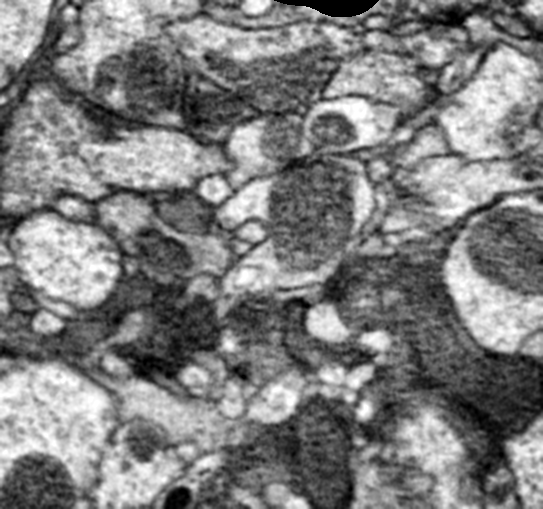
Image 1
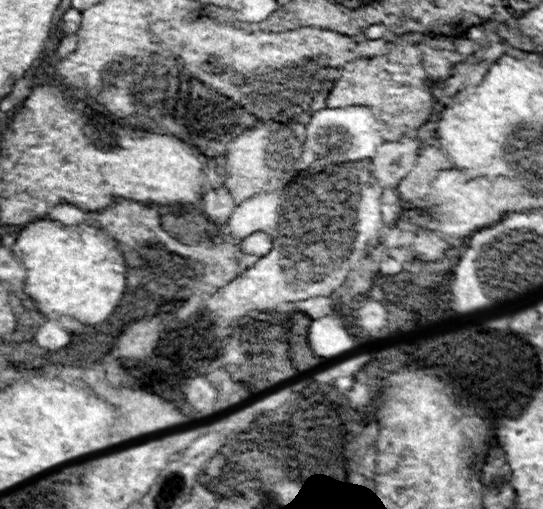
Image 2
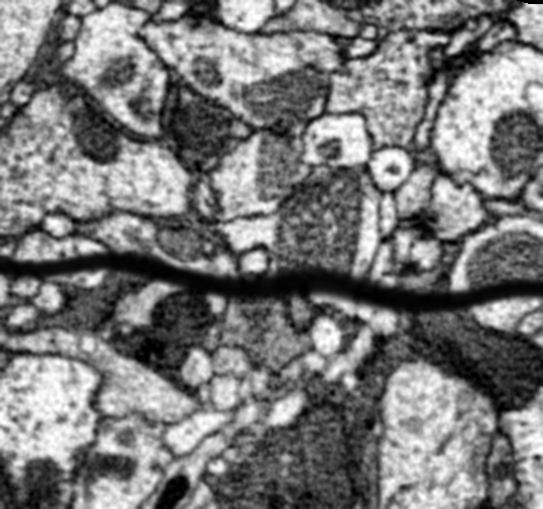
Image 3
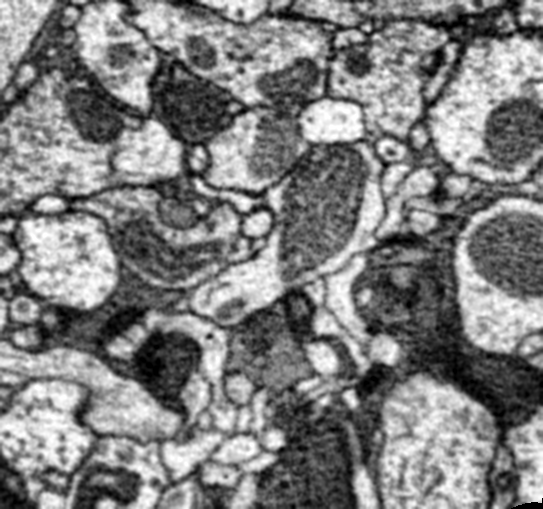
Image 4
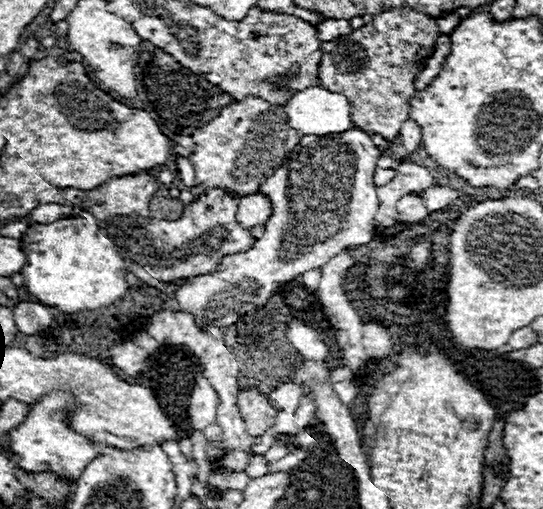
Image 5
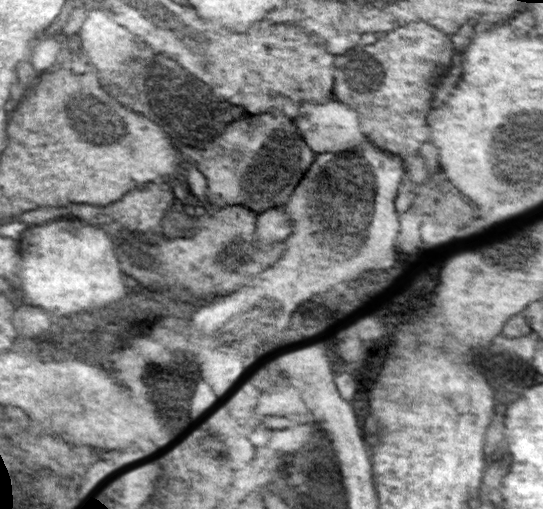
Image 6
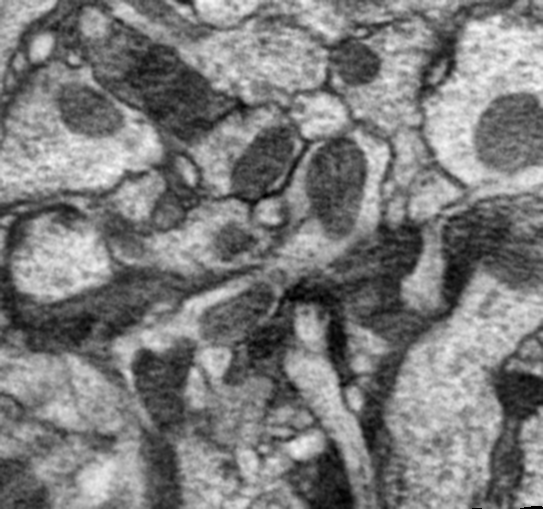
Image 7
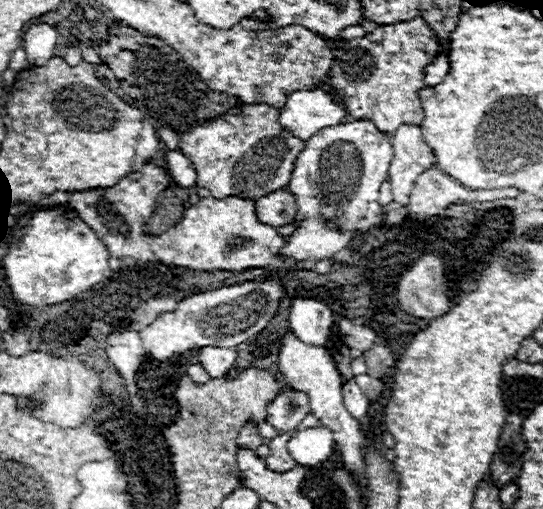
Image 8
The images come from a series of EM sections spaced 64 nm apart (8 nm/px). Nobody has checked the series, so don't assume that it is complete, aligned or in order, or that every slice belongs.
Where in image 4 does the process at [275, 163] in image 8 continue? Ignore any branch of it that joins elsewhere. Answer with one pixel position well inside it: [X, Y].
[259, 149]

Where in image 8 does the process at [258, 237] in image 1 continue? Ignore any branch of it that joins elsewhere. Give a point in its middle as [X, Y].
[279, 209]

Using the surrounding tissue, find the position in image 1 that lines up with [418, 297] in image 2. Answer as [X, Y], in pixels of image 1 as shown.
[411, 276]

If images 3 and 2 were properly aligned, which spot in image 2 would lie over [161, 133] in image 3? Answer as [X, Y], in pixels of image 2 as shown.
[164, 121]

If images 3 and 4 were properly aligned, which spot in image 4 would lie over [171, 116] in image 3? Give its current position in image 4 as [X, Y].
[171, 97]

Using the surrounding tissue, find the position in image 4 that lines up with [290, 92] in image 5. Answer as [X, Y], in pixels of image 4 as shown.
[298, 99]

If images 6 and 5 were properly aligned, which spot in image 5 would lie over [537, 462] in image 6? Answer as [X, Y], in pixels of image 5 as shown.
[537, 466]

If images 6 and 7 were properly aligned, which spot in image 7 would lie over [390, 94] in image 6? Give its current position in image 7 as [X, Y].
[383, 84]

